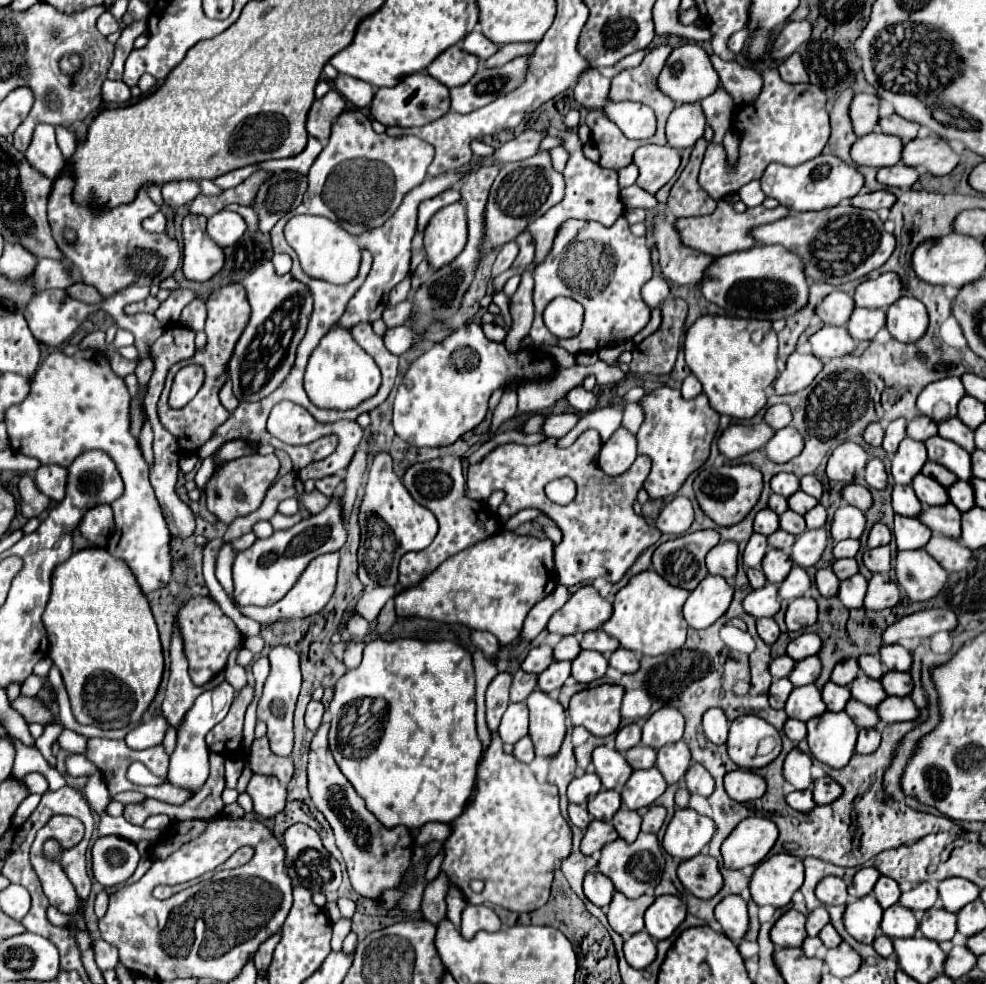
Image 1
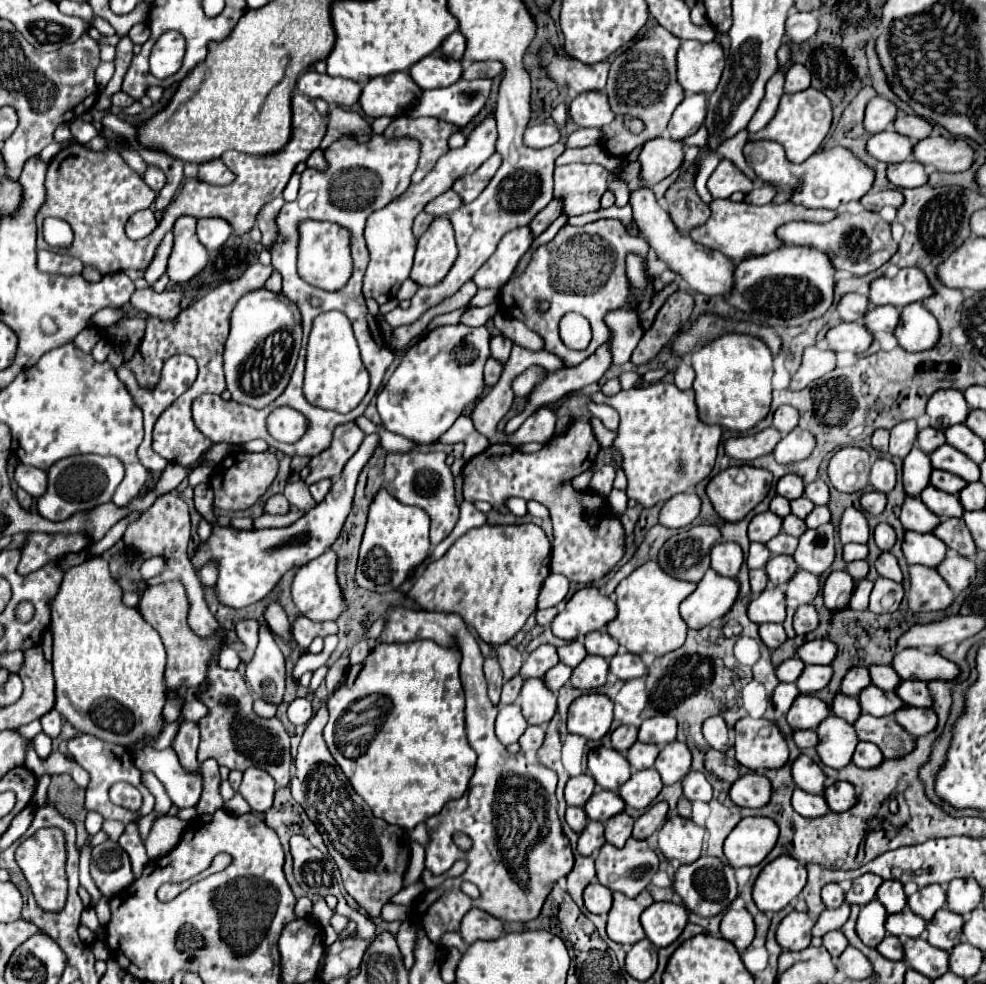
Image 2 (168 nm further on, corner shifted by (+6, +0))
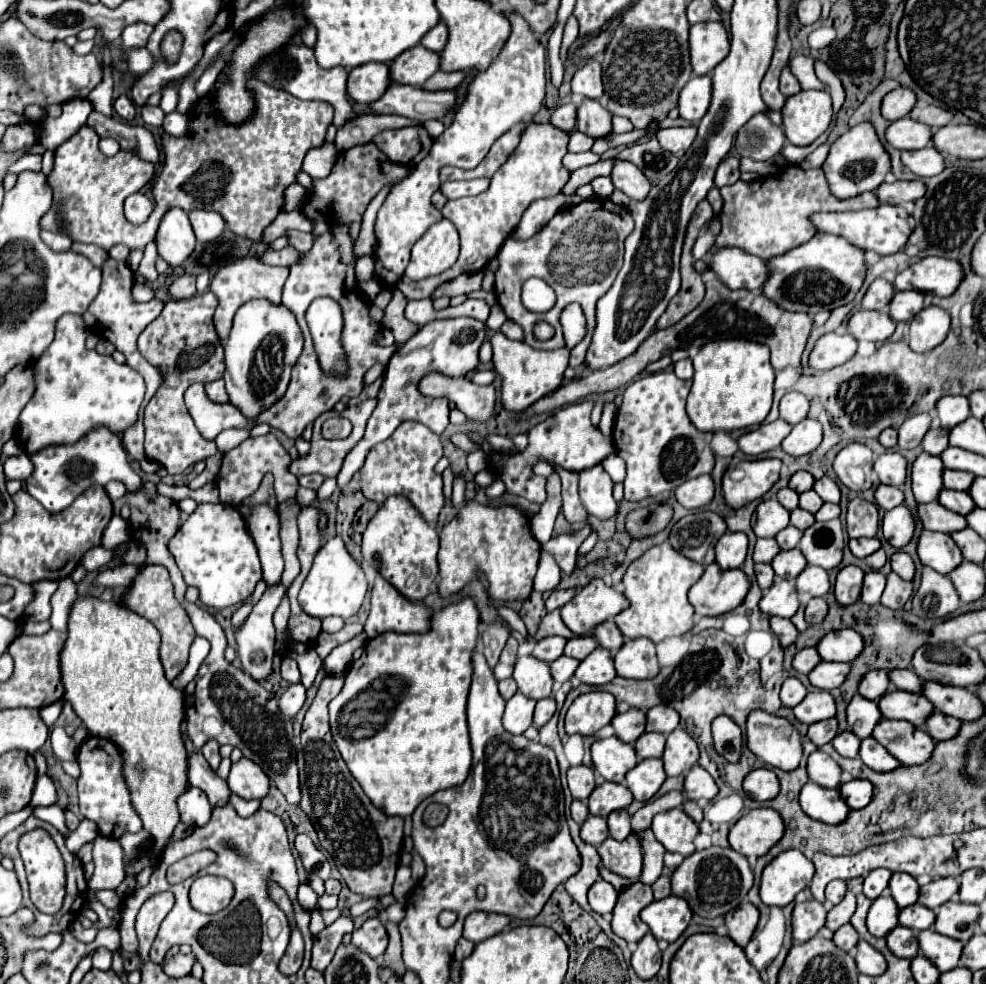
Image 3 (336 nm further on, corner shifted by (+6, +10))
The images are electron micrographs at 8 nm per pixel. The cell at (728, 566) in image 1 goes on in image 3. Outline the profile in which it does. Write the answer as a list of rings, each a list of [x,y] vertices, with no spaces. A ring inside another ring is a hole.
[[[724,533],[716,543],[716,563],[722,569],[738,569],[746,559],[748,537],[746,533]]]

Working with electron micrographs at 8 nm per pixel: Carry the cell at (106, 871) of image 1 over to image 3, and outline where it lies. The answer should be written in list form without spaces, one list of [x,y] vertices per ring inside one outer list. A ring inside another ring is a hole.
[[[98,835],[94,839],[94,863],[96,871],[92,879],[88,879],[88,887],[92,891],[100,889],[116,889],[124,881],[124,853],[116,839]]]

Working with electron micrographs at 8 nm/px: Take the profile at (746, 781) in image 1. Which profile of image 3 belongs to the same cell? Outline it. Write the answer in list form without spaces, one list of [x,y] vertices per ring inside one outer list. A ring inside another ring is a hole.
[[[754,769],[746,779],[744,779],[744,793],[750,799],[756,801],[770,801],[778,795],[780,783],[774,771],[770,769]]]

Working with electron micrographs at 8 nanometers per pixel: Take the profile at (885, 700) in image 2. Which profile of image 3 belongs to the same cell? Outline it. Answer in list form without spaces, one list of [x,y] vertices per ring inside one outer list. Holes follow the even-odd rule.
[[[890,691],[884,695],[884,699],[878,701],[878,707],[886,719],[900,719],[908,721],[914,727],[922,727],[936,709],[924,695],[918,693],[908,693],[908,691]]]

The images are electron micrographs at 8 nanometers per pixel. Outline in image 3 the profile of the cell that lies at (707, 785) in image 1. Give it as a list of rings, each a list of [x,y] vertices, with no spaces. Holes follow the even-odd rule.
[[[696,765],[686,775],[684,793],[686,793],[686,799],[690,801],[712,801],[718,795],[718,787],[714,779],[708,775],[708,771]]]

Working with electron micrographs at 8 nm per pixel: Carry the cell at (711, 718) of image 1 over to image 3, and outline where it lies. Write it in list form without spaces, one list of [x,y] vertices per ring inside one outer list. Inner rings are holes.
[[[720,715],[712,723],[714,749],[730,763],[736,763],[742,755],[742,729],[726,715]]]

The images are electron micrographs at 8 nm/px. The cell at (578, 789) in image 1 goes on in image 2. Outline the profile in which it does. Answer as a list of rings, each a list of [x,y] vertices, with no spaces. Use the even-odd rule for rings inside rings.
[[[590,773],[570,777],[568,783],[566,783],[566,791],[564,791],[566,803],[574,805],[574,807],[584,807],[584,803],[590,799],[594,789],[596,789],[596,783],[594,783]]]

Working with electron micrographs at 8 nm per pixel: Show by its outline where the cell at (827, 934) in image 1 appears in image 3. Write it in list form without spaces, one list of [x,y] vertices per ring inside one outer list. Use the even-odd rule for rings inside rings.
[[[846,923],[844,927],[840,927],[836,933],[834,933],[834,943],[836,943],[836,947],[840,947],[842,951],[852,951],[854,947],[856,947],[856,943],[858,943],[858,933],[856,933],[856,929],[850,925],[850,923]]]

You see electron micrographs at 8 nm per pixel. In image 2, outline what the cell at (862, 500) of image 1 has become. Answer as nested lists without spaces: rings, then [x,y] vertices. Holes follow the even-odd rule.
[[[870,491],[870,493],[862,493],[862,497],[860,497],[860,507],[862,507],[862,511],[872,513],[872,515],[882,513],[884,505],[886,505],[886,495],[884,495],[884,493]]]

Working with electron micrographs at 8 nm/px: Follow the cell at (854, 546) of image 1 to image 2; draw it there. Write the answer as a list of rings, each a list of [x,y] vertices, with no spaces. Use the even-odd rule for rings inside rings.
[[[850,543],[850,545],[844,545],[844,549],[842,549],[844,561],[866,559],[866,555],[868,555],[868,547],[866,545],[854,545],[854,543]]]

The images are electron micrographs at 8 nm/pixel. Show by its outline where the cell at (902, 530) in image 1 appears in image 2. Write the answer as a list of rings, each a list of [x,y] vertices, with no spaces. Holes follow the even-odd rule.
[[[906,531],[902,539],[902,553],[906,561],[920,563],[926,567],[938,567],[938,563],[946,557],[946,545],[932,533],[912,533]]]

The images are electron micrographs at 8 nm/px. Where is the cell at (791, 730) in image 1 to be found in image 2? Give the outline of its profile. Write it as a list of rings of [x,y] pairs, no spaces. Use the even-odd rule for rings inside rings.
[[[806,729],[806,731],[794,731],[792,733],[792,739],[794,743],[800,747],[800,749],[806,749],[806,747],[814,747],[818,743],[818,737],[812,729]]]

